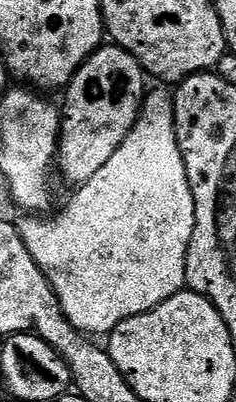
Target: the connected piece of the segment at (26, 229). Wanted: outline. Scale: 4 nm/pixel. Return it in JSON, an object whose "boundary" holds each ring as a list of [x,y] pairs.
{"boundary":[[[150,90],[146,94],[145,100],[141,103],[141,111],[137,115],[135,125],[127,133],[123,145],[119,145],[119,149],[115,149],[115,153],[111,153],[107,165],[103,165],[103,169],[99,169],[99,173],[95,173],[95,177],[91,177],[86,183],[80,184],[74,190],[77,192],[70,197],[69,204],[54,219],[25,217],[22,223],[16,224],[17,231],[20,233],[24,244],[27,245],[32,259],[39,265],[52,286],[64,315],[71,321],[73,327],[89,337],[108,336],[109,332],[116,329],[127,317],[155,309],[155,305],[167,301],[172,295],[178,295],[185,287],[185,258],[191,241],[191,233],[195,229],[195,201],[191,193],[191,185],[187,181],[187,169],[183,165],[183,157],[179,153],[179,141],[175,133],[173,96],[168,90],[165,91]]]}

